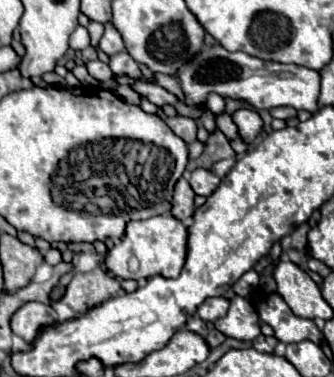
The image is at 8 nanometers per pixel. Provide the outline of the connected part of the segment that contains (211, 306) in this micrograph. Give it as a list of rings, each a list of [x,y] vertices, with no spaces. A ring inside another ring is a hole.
[[[224,296],[220,298],[208,298],[204,300],[204,304],[198,308],[198,314],[202,320],[206,322],[214,322],[216,318],[222,318],[228,312],[228,300]]]

